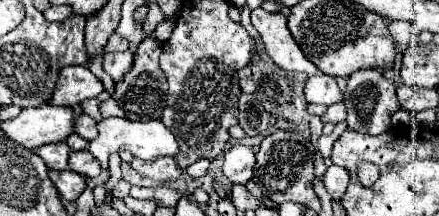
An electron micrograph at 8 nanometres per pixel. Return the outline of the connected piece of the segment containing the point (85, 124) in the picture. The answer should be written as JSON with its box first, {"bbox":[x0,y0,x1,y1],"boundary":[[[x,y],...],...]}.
{"bbox":[75,115,99,139],"boundary":[[[79,115],[77,117],[77,127],[75,127],[75,133],[77,135],[81,135],[81,137],[85,137],[85,139],[95,139],[97,135],[99,135],[99,131],[97,131],[97,121],[93,119],[93,117],[89,117],[89,115]]]}

